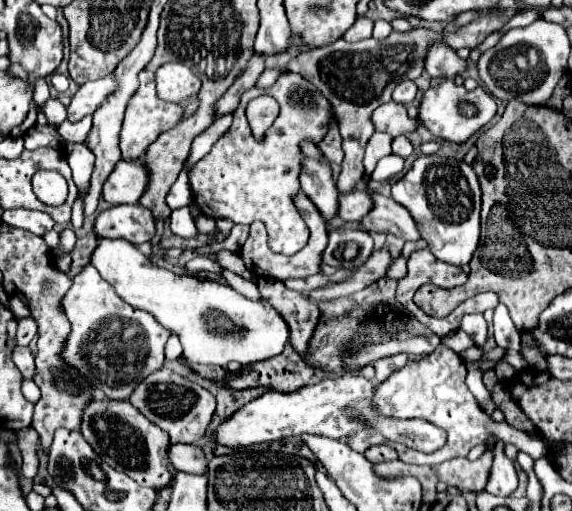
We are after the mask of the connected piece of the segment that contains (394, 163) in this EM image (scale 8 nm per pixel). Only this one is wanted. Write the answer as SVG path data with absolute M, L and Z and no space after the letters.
M388 154L388 156L384 156L384 160L378 162L378 166L376 166L376 170L372 172L370 178L382 182L382 180L388 180L388 178L396 176L402 168L404 168L404 158L396 156L396 154Z

